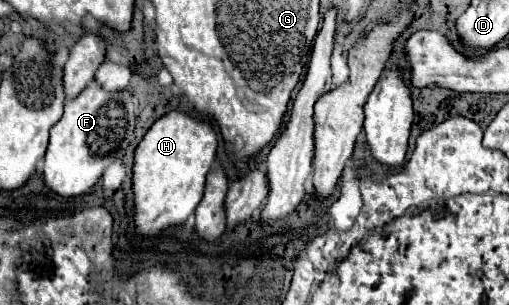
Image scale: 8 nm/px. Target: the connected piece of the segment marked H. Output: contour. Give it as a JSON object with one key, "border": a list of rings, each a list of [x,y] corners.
{"border":[[[173,110],[161,116],[143,136],[135,150],[133,192],[135,192],[135,228],[141,236],[183,224],[197,208],[205,190],[205,176],[215,160],[217,132],[205,120],[195,120],[185,112]]]}

